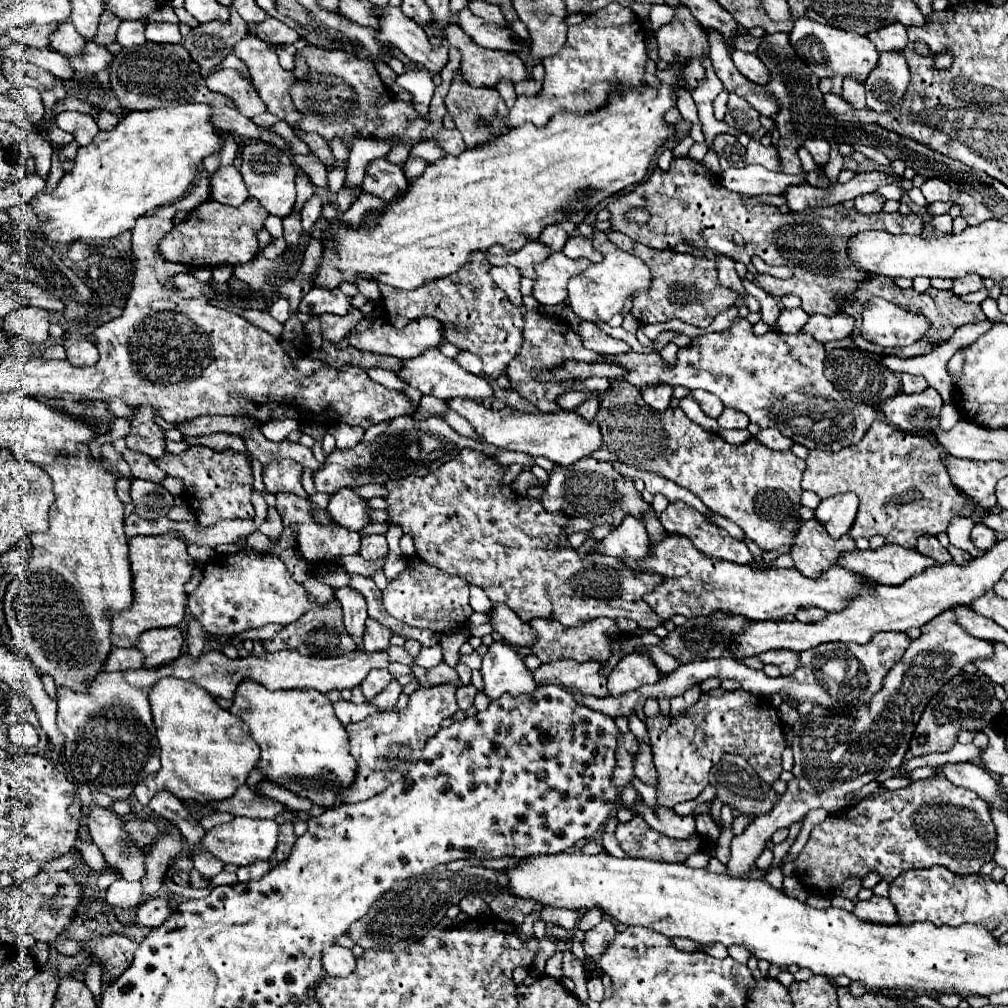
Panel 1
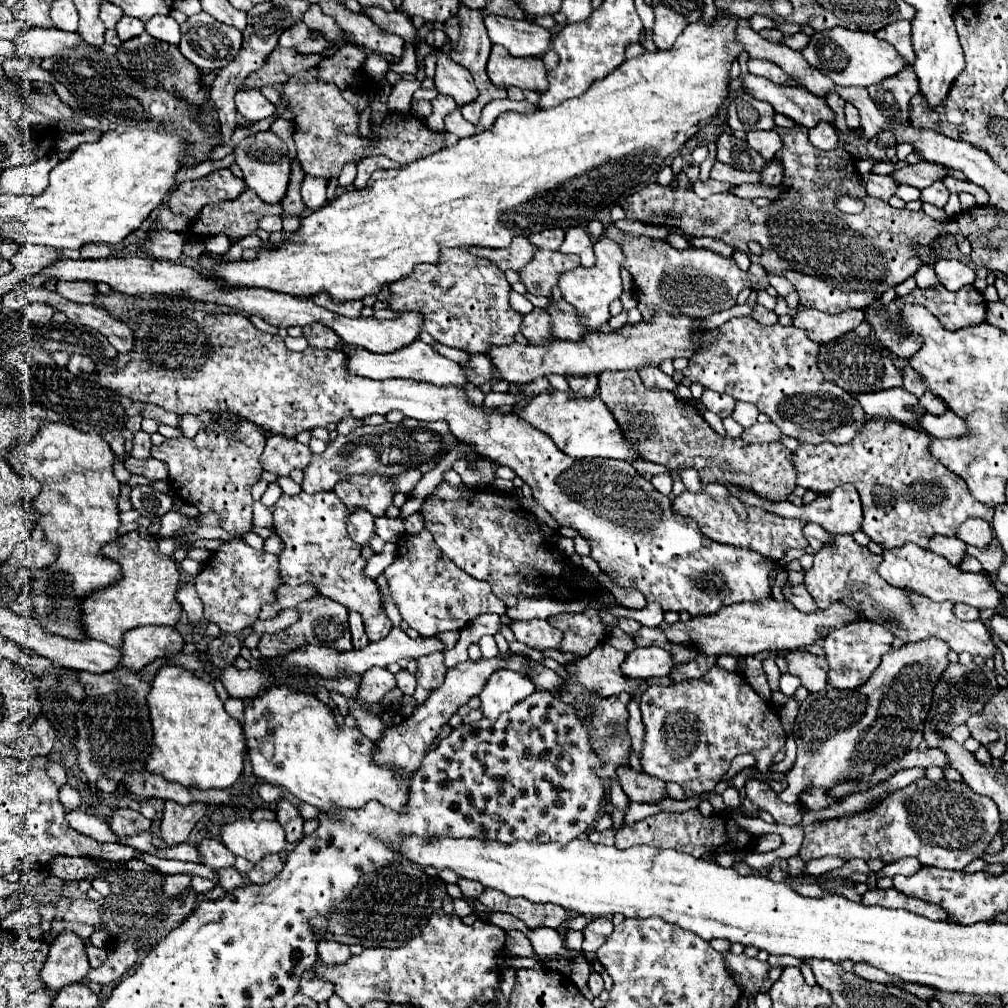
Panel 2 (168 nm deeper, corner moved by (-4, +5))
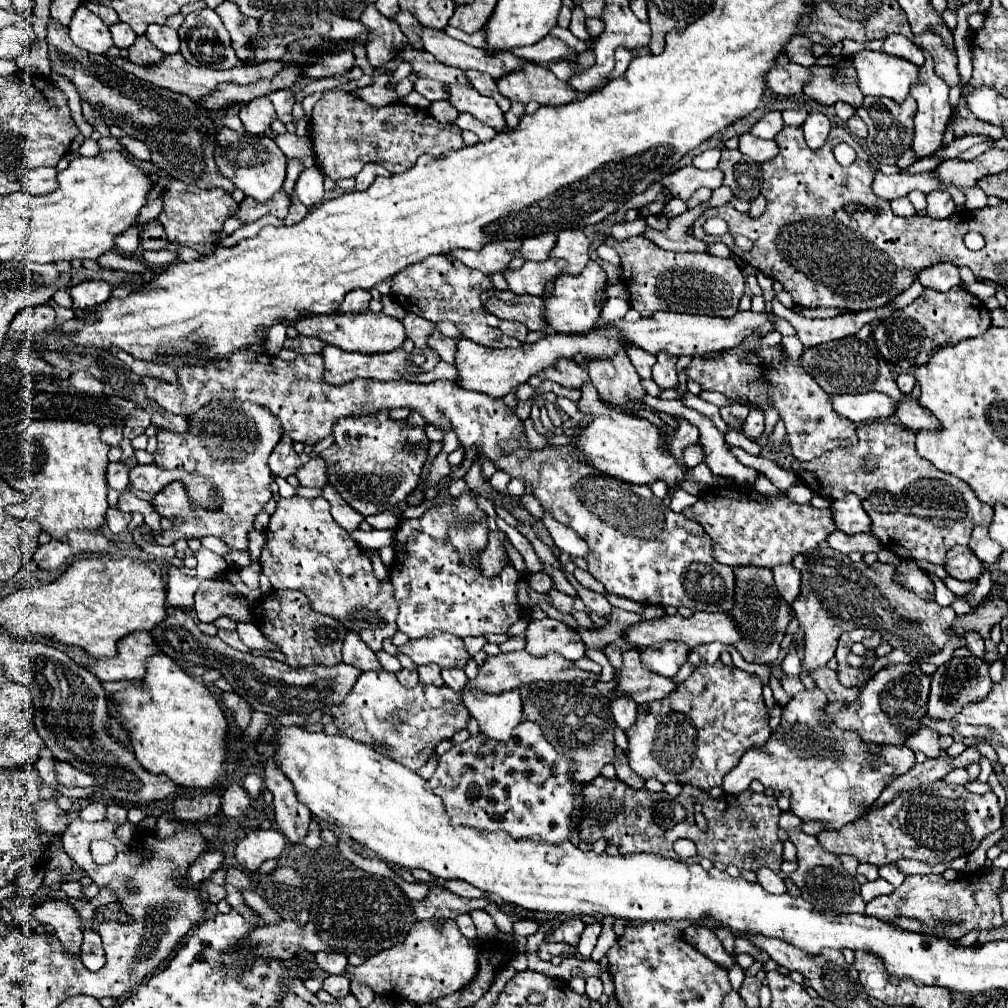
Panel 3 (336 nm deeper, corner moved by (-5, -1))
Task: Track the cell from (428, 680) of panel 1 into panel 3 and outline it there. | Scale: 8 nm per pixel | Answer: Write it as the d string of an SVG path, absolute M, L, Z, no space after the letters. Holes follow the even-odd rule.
M435 663L425 665L425 667L417 667L417 673L419 673L419 683L421 685L435 685L435 687L445 685L443 677L441 677L441 669Z

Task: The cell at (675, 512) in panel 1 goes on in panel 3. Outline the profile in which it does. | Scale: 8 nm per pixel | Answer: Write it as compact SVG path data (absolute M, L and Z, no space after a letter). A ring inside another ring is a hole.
M709 487L695 505L691 505L695 521L699 521L705 527L705 533L713 539L713 557L723 563L723 565L733 565L733 567L743 567L743 565L755 565L755 567L777 567L777 565L787 565L793 561L795 555L809 553L813 551L831 531L835 531L833 517L829 509L815 509L811 503L799 505L793 503L787 495L781 497L771 497L771 495L761 495L757 491L751 491L747 487Z

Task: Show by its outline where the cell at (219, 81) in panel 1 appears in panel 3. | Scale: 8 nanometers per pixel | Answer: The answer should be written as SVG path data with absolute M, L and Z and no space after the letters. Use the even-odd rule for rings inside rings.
M257 97L249 103L243 103L239 109L239 117L251 135L265 133L269 125L277 119L275 107L267 97Z

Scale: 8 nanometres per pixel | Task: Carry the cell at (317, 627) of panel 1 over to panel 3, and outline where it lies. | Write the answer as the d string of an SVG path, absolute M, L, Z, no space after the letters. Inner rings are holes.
M271 591L265 597L265 603L253 605L253 615L261 627L263 635L273 641L285 655L287 665L305 667L305 665L335 665L341 661L341 647L347 635L347 629L329 615L319 615L311 611L309 599L299 591Z

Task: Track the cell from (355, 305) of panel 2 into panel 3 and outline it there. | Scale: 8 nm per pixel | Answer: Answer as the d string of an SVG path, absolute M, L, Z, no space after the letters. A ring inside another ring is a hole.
M351 291L347 293L347 299L343 299L339 313L363 313L367 311L369 301L371 301L369 291Z

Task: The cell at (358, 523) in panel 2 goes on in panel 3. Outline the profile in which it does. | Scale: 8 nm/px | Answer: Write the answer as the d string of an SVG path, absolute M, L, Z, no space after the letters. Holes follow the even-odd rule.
M327 485L327 487L323 489L323 497L331 503L331 515L335 517L335 521L337 521L347 533L357 531L359 525L365 521L363 515L359 515L353 507L349 507L349 503L335 491L335 487Z

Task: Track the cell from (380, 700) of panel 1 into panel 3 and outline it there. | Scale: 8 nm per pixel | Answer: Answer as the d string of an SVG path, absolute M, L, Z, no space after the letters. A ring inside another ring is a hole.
M401 669L399 673L395 673L397 675L397 679L399 679L399 683L403 685L403 687L415 687L415 685L419 685L419 677L417 677L417 671L407 671L407 669Z

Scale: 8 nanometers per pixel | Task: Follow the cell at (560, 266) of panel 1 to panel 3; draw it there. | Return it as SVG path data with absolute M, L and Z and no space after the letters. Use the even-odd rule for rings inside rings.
M555 259L547 261L527 261L521 269L507 269L505 279L509 289L517 295L537 295L541 297L547 283L561 273L561 267Z

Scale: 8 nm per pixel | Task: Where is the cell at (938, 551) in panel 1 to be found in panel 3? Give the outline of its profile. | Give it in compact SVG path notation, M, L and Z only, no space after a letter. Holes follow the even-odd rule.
M967 545L951 547L951 551L947 551L943 567L951 577L963 579L963 581L977 579L983 571L983 563L979 563L975 553L971 553L971 549Z

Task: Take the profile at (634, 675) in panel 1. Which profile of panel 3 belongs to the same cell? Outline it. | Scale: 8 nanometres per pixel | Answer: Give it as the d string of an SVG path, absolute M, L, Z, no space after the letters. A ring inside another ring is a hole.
M663 643L661 647L647 647L641 651L641 663L663 677L675 677L687 661L687 647L683 643Z

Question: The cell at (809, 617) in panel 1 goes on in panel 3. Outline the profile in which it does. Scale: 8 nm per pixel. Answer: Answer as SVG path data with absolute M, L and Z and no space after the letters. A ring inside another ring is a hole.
M785 565L785 567L773 567L773 575L779 595L791 605L801 593L801 573L793 565Z

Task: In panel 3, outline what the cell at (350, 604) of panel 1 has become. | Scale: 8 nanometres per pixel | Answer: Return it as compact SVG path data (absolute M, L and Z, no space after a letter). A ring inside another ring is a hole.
M349 631L349 635L343 641L343 663L349 663L359 671L383 669L375 657L369 657L369 647L359 639L359 635L355 635L355 631Z

